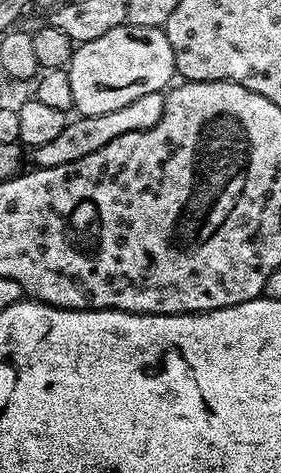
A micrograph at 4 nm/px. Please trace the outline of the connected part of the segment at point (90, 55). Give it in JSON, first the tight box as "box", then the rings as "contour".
{"box":[67,22,175,115],"contour":[[[126,22],[100,38],[76,45],[67,71],[75,94],[73,108],[80,115],[111,114],[111,110],[128,106],[143,94],[165,92],[175,80],[175,58],[162,29]]]}

